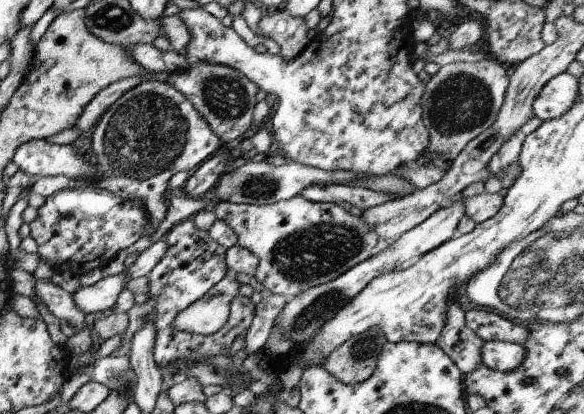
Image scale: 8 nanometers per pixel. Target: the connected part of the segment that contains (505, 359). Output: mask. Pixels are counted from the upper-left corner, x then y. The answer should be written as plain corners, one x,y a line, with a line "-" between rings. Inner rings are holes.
489,340
480,347
481,365
497,371
511,371
524,359
526,349
520,344

